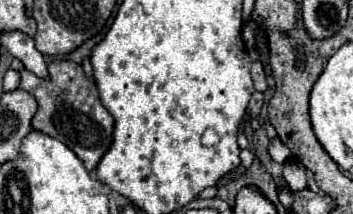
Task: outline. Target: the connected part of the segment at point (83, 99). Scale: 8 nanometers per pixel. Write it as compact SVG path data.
M74 61L48 63L46 79L34 75L28 69L22 69L20 77L22 77L20 89L28 91L38 103L38 111L32 117L32 129L62 141L82 159L84 167L90 173L94 173L100 157L108 151L108 147L112 143L112 129L114 129L114 119L100 103L94 81L88 79L84 75L82 67Z

